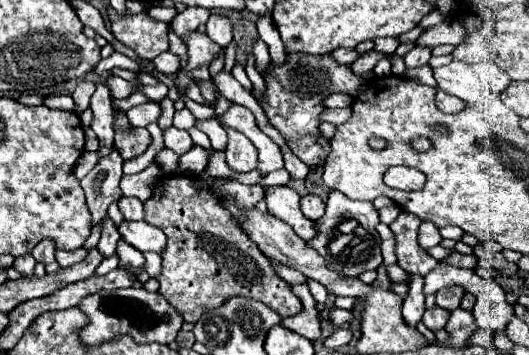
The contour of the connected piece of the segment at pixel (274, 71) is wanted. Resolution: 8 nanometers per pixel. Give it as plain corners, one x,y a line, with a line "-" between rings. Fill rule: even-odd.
289,54
283,66
271,66
269,78
265,78
267,90
261,106
269,122
285,136
293,154
307,166
321,166
329,154
329,140
319,136
319,114
323,112
321,100
333,92
345,92
357,96
363,90
363,80
359,80
347,66
337,64
329,56
309,56
309,54

